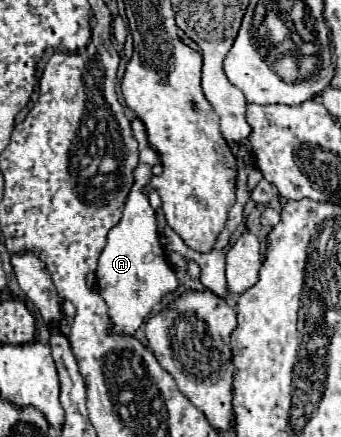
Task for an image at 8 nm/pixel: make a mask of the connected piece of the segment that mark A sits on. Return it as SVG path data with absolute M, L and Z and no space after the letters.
M140 119L132 121L132 129L134 129L134 137L140 143L140 163L134 171L136 181L126 199L120 223L114 225L108 233L106 247L100 253L98 269L96 269L98 291L110 309L110 319L114 323L114 331L126 333L126 335L134 335L136 329L142 325L142 321L150 315L152 307L156 303L160 303L164 295L172 293L180 283L178 277L174 275L174 269L168 265L168 261L164 257L164 247L162 247L160 235L158 235L156 213L150 207L148 195L144 195L144 189L152 181L150 171L154 165L160 163L160 157L150 147L148 137L146 137L146 127Z

